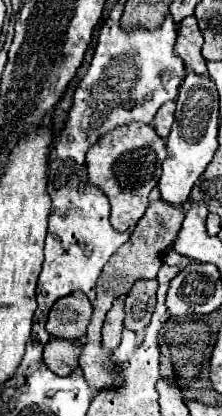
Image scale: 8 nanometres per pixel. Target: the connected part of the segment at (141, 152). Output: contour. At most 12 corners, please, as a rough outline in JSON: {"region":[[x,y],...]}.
{"region":[[150,124],[106,132],[88,180],[124,232],[144,216],[166,158]]}

